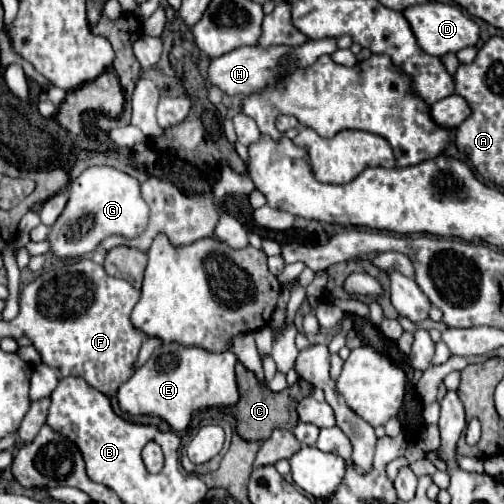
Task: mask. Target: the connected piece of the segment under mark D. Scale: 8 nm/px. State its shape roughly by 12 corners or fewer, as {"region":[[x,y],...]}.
{"region":[[439,1],[403,11],[417,43],[443,57],[479,43],[479,25]]}

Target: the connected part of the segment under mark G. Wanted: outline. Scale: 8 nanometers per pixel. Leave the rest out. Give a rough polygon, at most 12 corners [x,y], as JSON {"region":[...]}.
{"region":[[87,167],[51,227],[57,257],[89,255],[109,235],[139,235],[141,183]]}

